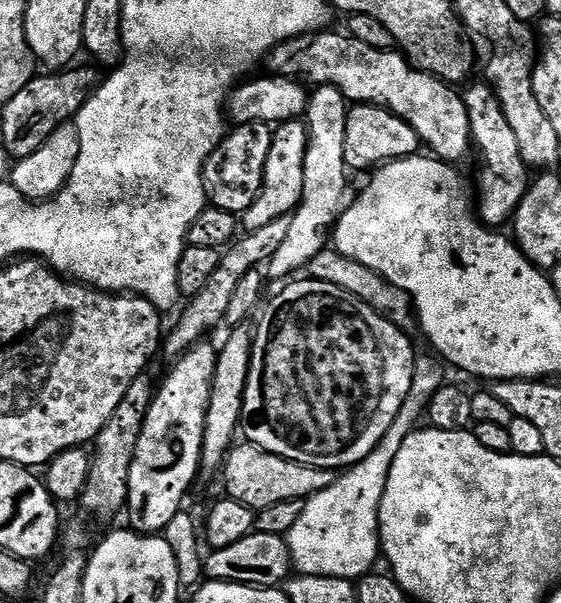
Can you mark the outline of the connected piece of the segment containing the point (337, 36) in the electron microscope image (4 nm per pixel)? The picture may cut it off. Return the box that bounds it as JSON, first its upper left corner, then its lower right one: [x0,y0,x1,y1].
[265,30,471,162]

